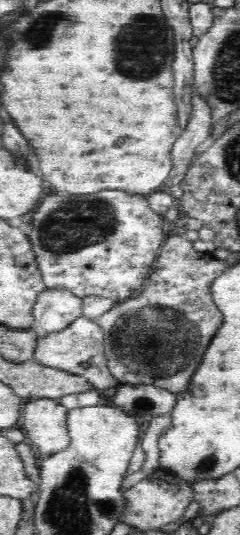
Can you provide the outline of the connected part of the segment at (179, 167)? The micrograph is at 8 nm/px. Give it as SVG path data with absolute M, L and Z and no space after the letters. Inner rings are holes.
M198 95L192 97L192 111L188 117L188 123L184 131L176 137L170 157L172 157L172 169L168 173L168 179L162 182L164 187L180 185L182 178L186 175L190 163L196 156L195 153L204 147L208 125L210 125L211 113L204 101L200 101ZM198 147L198 149L196 149Z

